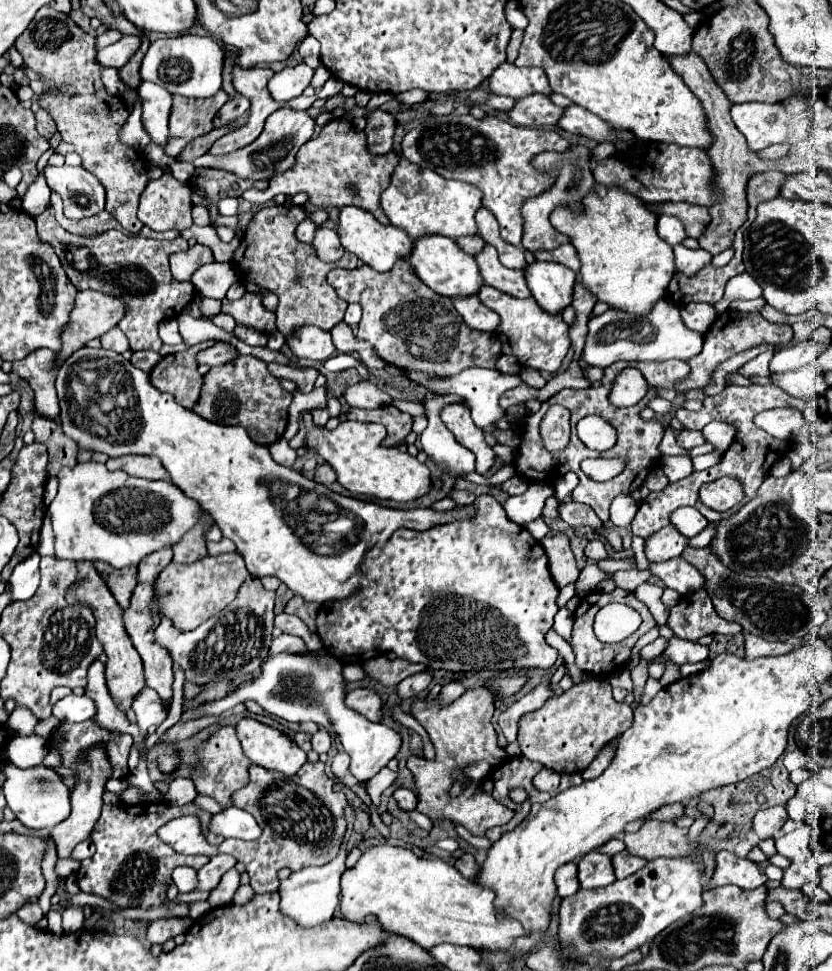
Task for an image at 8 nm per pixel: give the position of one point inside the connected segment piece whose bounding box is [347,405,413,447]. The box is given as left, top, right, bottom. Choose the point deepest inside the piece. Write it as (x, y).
(398, 425)

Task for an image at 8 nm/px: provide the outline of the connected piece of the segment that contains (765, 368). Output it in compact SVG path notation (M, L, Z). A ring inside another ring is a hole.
M765 351L765 353L761 353L761 355L757 355L753 361L749 361L747 365L743 365L741 369L739 369L739 373L741 375L745 375L745 377L749 377L749 375L769 375L771 371L769 371L769 361L773 359L773 355L775 355L775 351Z

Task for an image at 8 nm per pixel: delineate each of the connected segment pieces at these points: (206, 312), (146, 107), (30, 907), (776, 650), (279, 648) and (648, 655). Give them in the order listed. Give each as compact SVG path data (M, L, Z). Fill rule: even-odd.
M203 297L201 299L201 313L203 313L203 317L215 317L215 315L219 315L221 313L221 301Z
M141 83L137 91L143 103L143 127L153 143L165 147L169 141L169 113L173 95L155 83Z
M25 903L25 905L17 911L17 915L19 915L21 921L25 921L25 923L29 923L29 925L35 925L37 919L43 919L43 911L41 911L41 907L39 907L37 903Z
M747 633L745 635L745 657L751 661L755 657L775 657L775 655L785 655L789 651L793 651L795 647L793 645L787 645L787 643L771 643L771 641L765 641L757 635L751 635Z
M283 633L281 637L273 639L271 643L271 649L269 649L269 655L277 655L277 653L283 653L283 651L289 651L289 653L305 653L305 645L299 637L295 635L287 635Z
M657 637L653 643L645 645L645 647L639 651L639 657L641 657L641 659L655 659L655 657L659 657L665 649L667 649L667 639L665 639L665 637Z

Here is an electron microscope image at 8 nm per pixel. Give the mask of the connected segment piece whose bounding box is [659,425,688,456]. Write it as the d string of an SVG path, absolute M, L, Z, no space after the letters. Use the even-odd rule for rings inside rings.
M670 425L667 426L664 437L659 445L661 455L684 455L688 456L688 451L679 447L676 443L675 434Z

